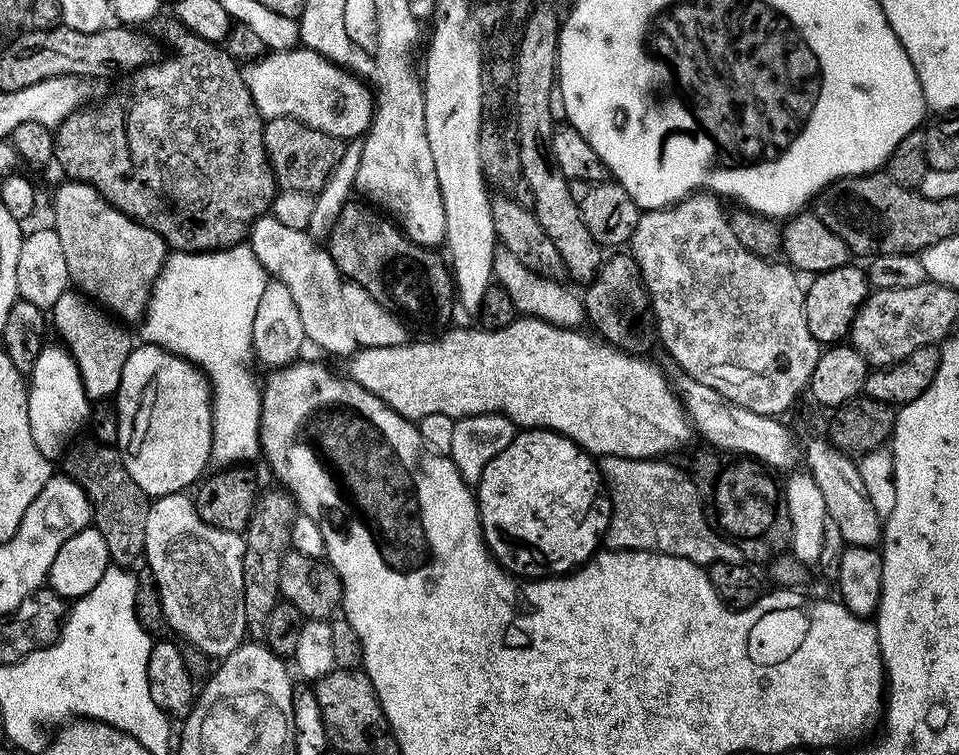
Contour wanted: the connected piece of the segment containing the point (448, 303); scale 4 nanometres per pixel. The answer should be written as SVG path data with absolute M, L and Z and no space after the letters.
M359 203L345 205L326 240L326 249L341 277L362 286L383 308L409 321L428 320L432 316L434 323L447 325L452 304L454 308L454 277L445 257L440 257L439 251L414 243L375 207Z

